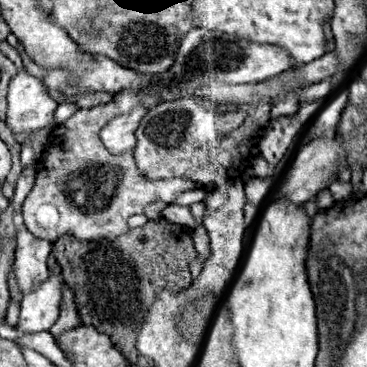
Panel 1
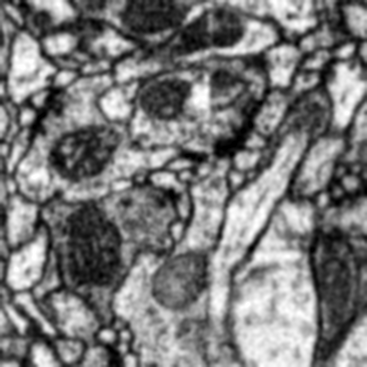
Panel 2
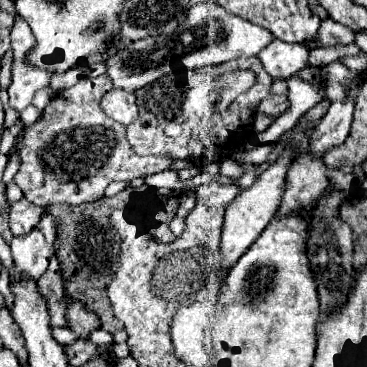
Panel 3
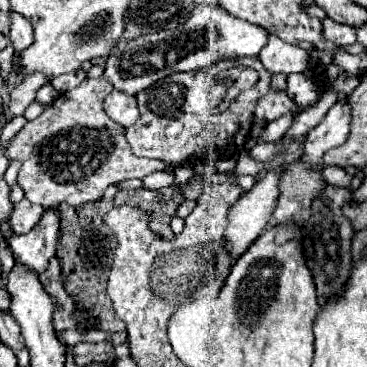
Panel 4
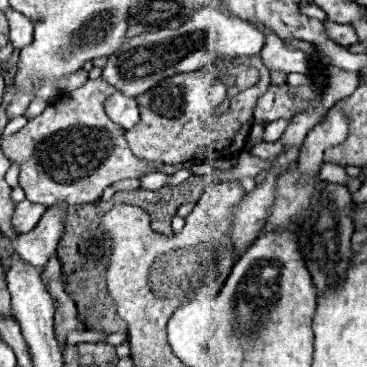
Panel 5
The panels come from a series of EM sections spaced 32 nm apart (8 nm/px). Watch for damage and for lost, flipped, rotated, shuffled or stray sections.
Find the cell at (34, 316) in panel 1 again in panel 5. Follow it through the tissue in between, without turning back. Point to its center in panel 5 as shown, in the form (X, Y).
(36, 247)

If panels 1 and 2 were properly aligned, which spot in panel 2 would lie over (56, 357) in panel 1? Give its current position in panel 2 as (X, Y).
(36, 317)

